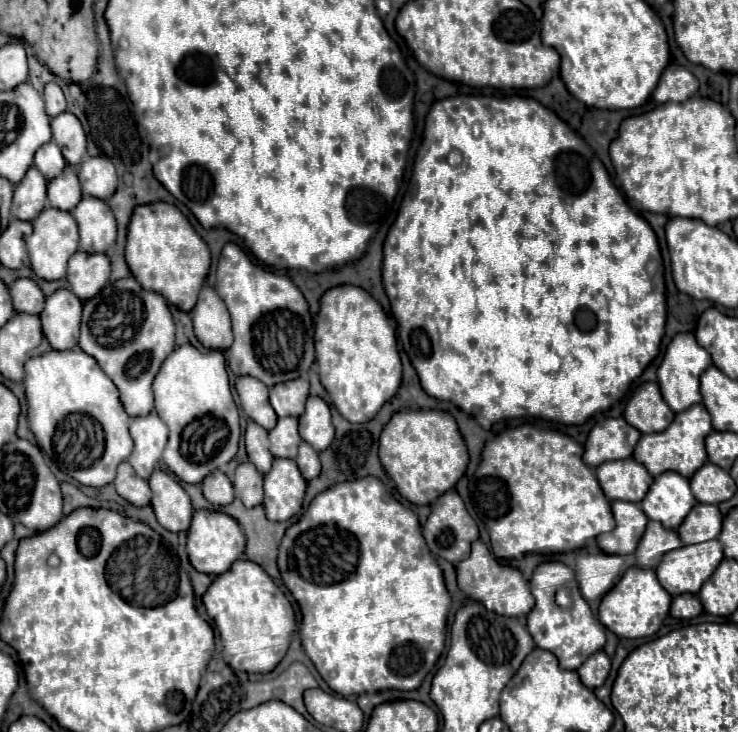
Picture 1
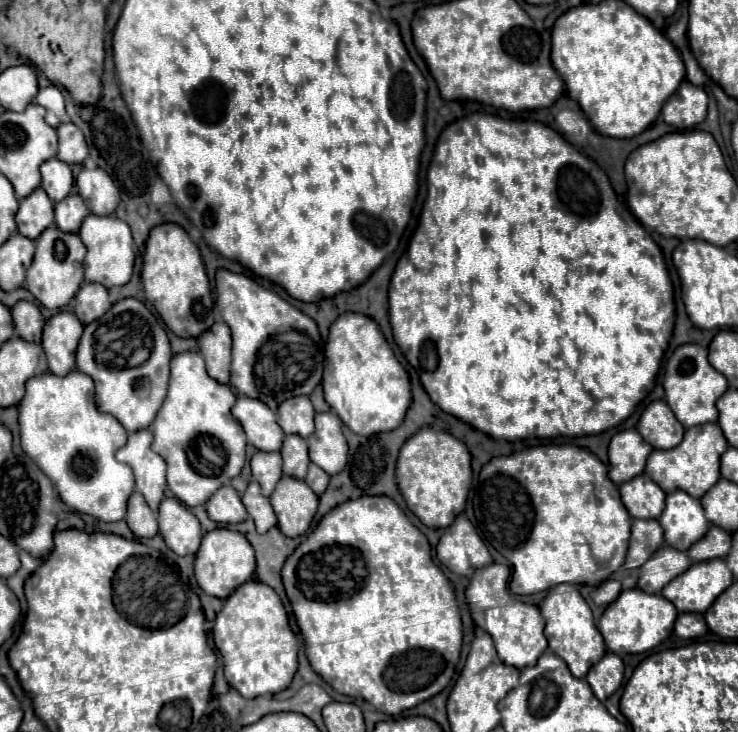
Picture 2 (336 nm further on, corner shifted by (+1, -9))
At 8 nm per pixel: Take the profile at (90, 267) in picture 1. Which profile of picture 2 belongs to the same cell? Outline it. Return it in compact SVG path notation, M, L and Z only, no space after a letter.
M84 283L74 297L74 313L84 325L96 321L96 317L102 317L110 307L112 303L108 299L108 289L96 283Z

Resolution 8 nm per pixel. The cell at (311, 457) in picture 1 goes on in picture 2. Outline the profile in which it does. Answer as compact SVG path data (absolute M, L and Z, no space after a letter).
M310 463L308 477L306 477L304 481L310 485L310 489L312 489L316 495L322 495L322 493L326 491L326 487L328 487L328 479L330 479L330 477L328 477L318 465Z

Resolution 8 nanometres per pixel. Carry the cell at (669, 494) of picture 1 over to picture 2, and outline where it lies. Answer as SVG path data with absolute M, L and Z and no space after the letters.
M684 491L666 495L666 507L658 521L664 529L666 545L680 551L688 551L710 527L700 501Z

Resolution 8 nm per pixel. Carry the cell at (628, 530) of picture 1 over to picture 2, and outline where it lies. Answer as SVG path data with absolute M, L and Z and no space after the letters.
M634 519L624 567L638 569L662 545L664 545L664 531L656 519Z

